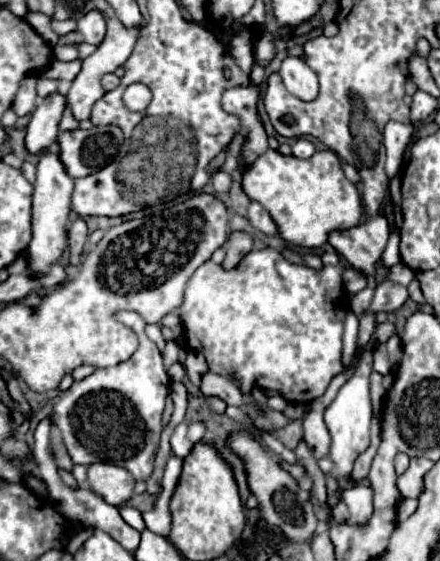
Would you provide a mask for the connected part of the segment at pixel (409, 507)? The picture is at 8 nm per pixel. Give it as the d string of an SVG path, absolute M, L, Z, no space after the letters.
M402 500L402 502L398 504L398 520L400 520L400 522L406 520L408 516L412 516L412 514L416 512L416 508L418 508L418 502L416 502L416 500Z

